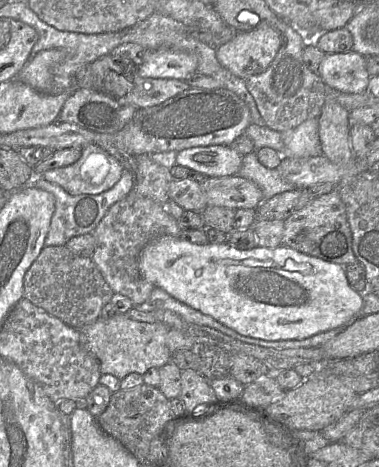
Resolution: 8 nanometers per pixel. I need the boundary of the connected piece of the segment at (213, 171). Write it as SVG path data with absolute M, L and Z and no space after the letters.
M229 145L198 146L178 152L176 164L208 178L237 175L243 156Z

